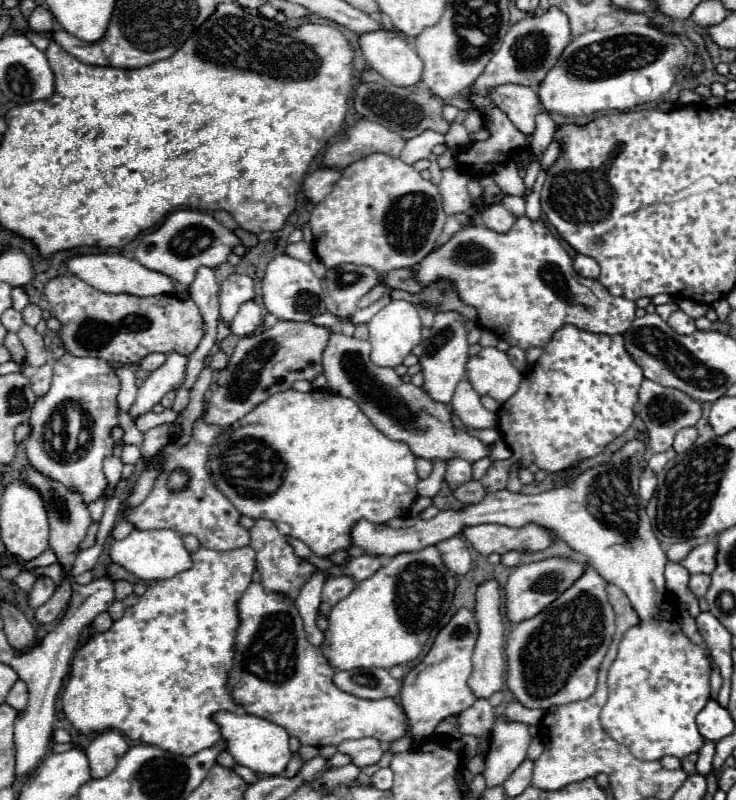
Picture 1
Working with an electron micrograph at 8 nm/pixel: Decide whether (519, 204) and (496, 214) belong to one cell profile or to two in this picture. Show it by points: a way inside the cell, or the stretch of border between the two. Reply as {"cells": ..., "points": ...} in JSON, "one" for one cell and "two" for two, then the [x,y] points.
{"cells":"two","points":[[502,204],[505,206],[505,209],[507,209],[507,211],[510,211],[511,213],[513,213],[513,215],[515,215],[515,217],[518,218]]}

